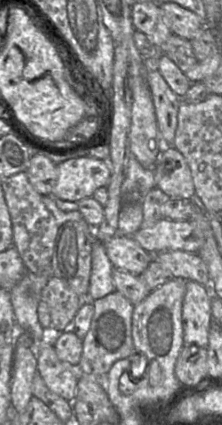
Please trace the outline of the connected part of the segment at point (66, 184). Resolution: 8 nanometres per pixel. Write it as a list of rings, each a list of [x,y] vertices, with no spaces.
[[[68,159],[57,163],[57,181],[50,196],[70,202],[90,198],[98,188],[107,186],[110,176],[110,165],[104,160]]]

